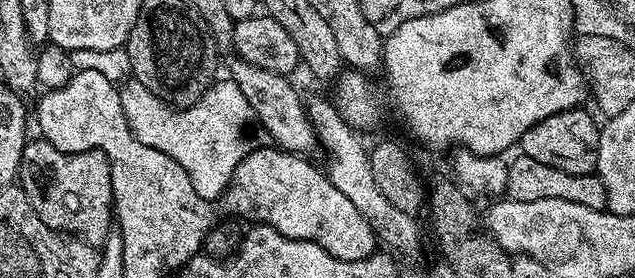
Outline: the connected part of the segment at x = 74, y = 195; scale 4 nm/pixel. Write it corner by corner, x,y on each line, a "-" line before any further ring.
43,138
29,139
24,146
18,173
19,187
28,195
30,206
55,232
75,234
93,246
103,245
114,224
112,167
104,152
65,152

